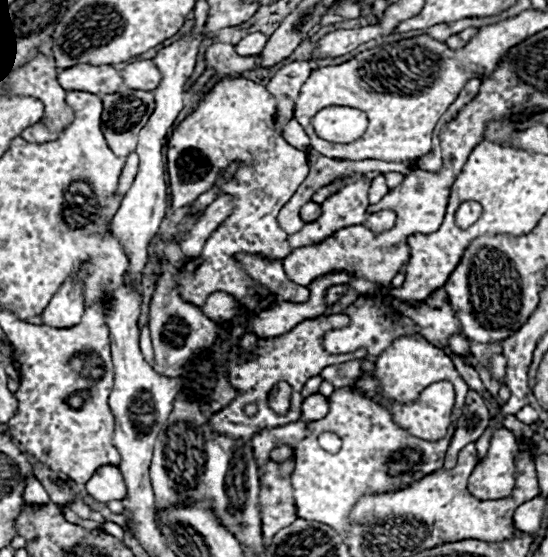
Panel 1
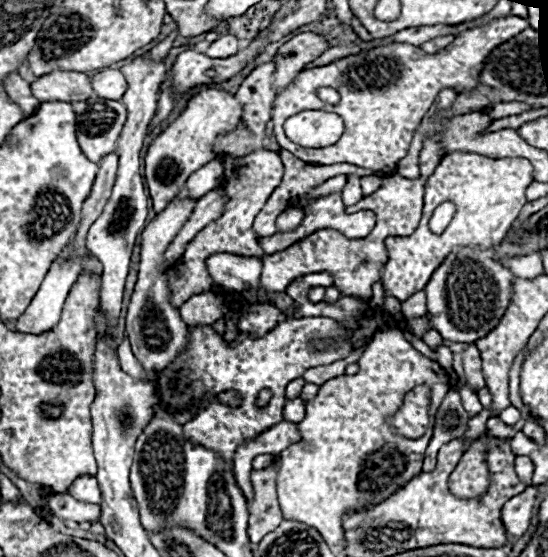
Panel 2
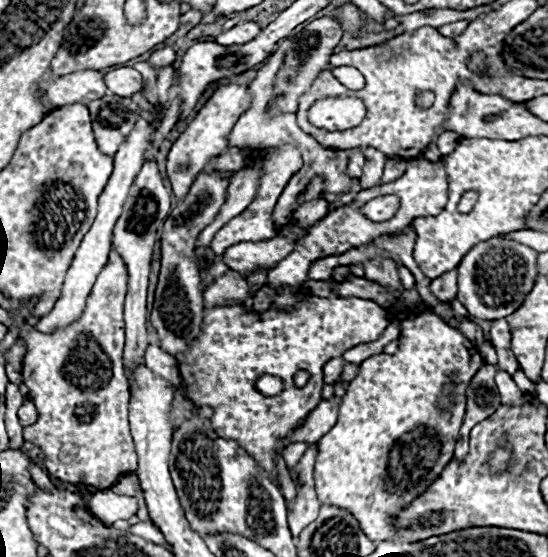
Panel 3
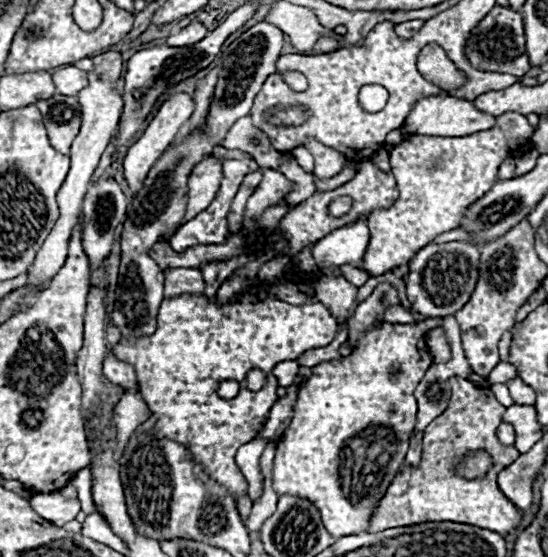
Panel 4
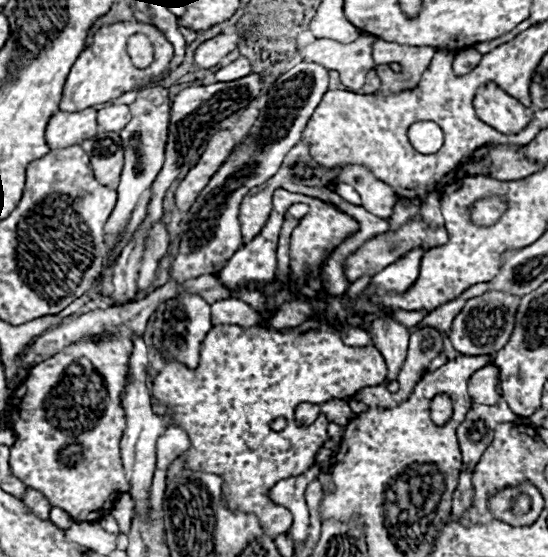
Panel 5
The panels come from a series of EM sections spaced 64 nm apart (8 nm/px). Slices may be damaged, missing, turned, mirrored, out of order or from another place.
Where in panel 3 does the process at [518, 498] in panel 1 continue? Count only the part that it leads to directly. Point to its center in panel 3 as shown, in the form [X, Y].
[466, 495]

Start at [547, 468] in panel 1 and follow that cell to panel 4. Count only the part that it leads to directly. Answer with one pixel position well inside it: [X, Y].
[506, 434]

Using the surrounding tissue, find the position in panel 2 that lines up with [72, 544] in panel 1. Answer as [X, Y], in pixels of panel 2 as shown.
[54, 552]

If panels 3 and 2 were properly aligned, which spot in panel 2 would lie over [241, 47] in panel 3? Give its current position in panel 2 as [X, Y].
[222, 59]

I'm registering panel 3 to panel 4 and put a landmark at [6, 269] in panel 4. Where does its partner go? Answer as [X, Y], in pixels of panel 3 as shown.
[47, 270]

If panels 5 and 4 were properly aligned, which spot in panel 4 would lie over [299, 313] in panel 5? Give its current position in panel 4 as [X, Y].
[248, 275]

